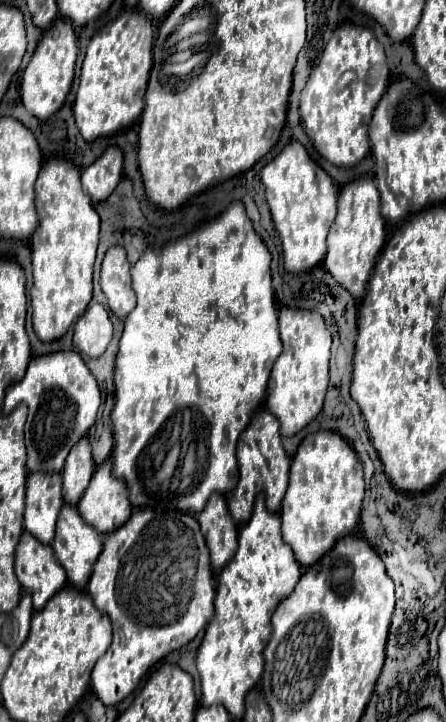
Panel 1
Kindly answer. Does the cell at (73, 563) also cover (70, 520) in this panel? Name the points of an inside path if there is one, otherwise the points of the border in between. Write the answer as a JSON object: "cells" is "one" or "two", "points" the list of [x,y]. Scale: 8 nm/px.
{"cells":"one","points":[[81,545],[78,528]]}

